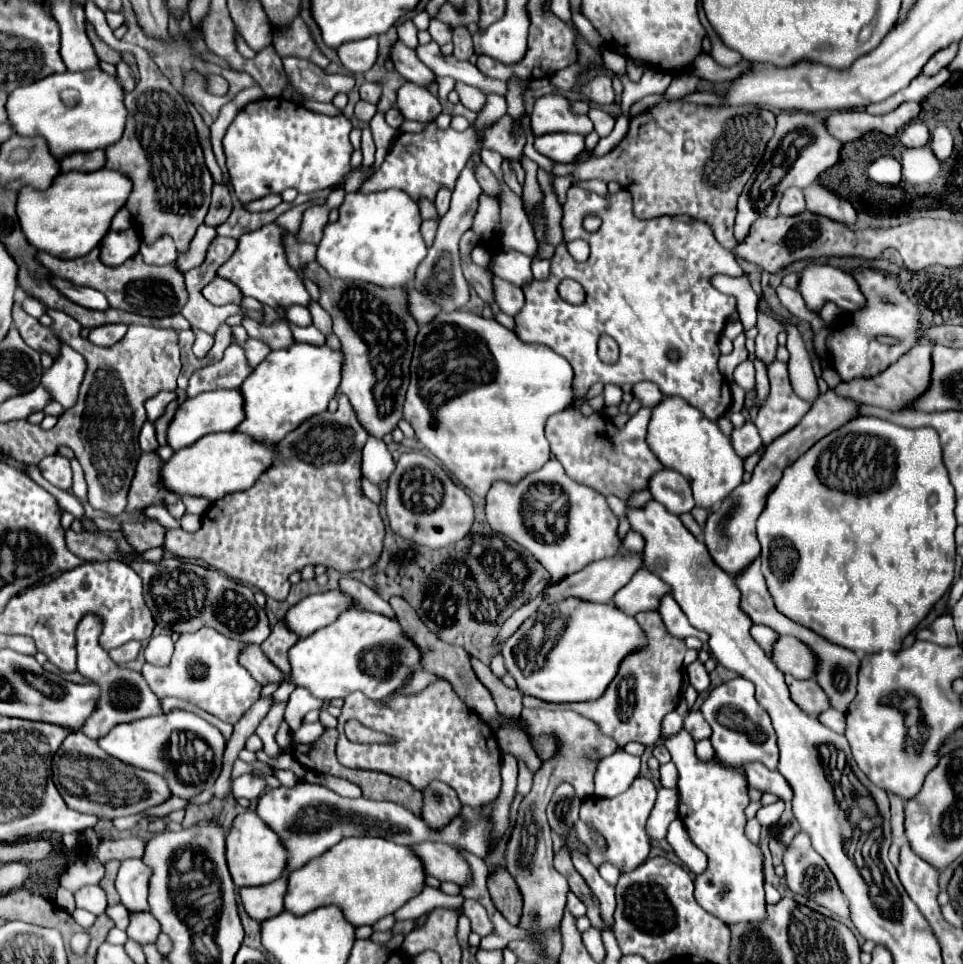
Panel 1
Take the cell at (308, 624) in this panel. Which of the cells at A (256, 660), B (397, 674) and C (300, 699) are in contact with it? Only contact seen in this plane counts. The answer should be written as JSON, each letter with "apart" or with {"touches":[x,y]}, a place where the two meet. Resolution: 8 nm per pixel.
{"A":"apart","B":{"touches":[323,626]},"C":"apart"}

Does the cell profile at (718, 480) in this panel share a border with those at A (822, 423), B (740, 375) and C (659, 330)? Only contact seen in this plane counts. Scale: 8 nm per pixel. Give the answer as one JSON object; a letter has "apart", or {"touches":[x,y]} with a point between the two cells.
{"A":{"touches":[726,497]},"B":"apart","C":{"touches":[691,405]}}

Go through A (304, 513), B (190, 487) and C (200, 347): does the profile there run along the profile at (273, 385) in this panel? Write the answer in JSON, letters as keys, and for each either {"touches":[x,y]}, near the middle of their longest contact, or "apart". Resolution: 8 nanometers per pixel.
{"A":{"touches":[299,425]},"B":{"touches":[253,438]},"C":"apart"}

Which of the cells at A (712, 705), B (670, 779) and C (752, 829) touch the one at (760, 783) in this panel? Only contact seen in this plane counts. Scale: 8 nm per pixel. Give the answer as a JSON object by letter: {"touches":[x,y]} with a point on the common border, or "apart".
{"A":{"touches":[761,763]},"B":"apart","C":"apart"}

